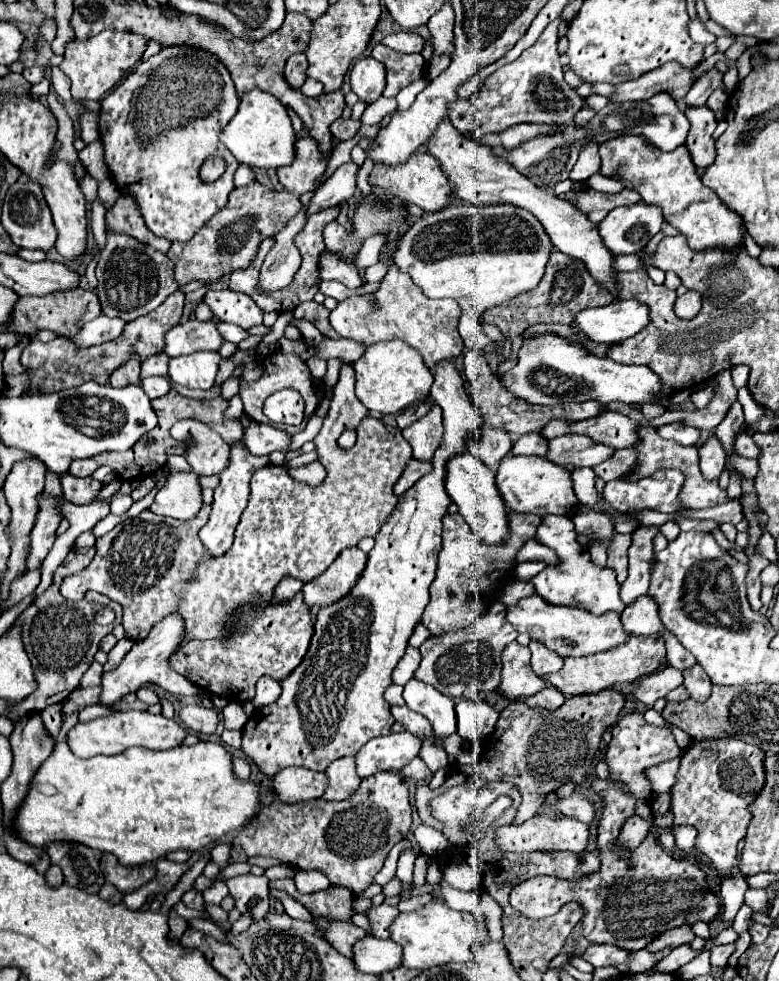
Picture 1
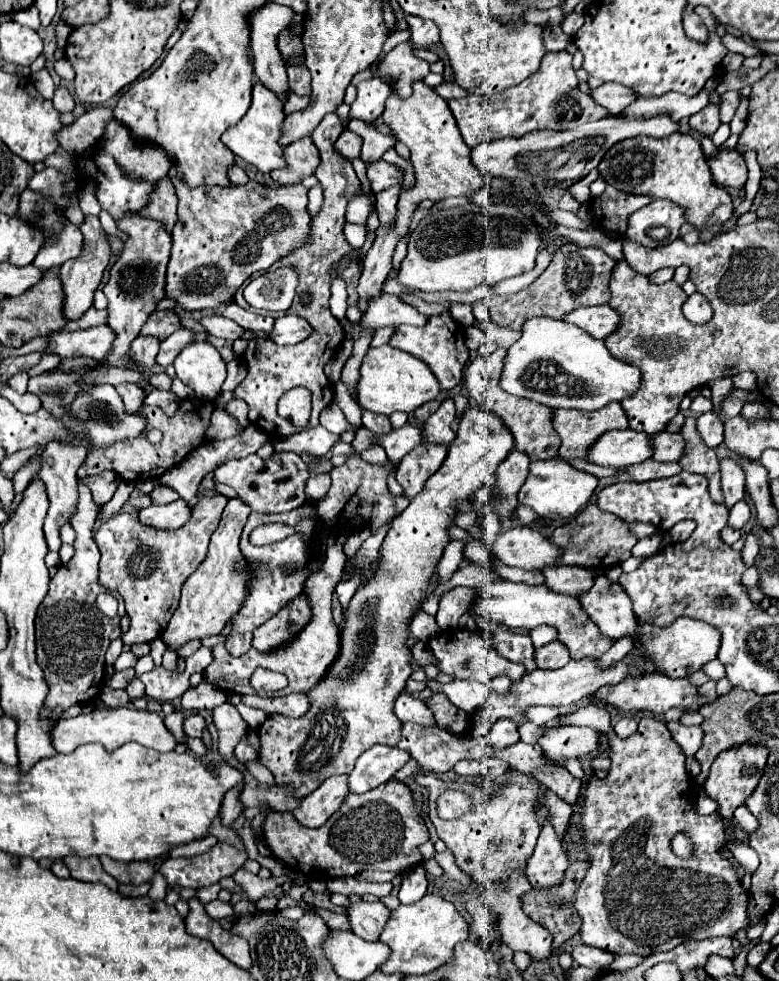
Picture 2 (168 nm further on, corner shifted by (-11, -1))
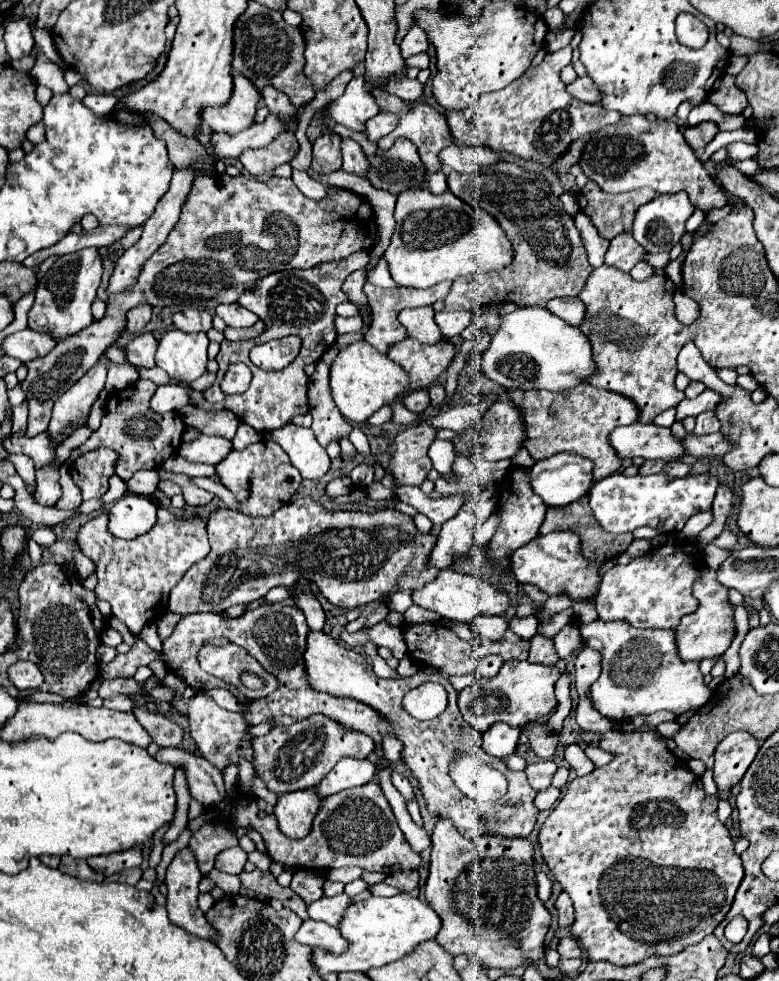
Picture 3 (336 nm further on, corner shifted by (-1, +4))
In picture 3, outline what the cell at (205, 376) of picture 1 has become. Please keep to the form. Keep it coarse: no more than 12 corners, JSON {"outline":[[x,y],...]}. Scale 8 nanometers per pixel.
{"outline":[[169,330],[155,362],[171,378],[207,372],[207,334]]}

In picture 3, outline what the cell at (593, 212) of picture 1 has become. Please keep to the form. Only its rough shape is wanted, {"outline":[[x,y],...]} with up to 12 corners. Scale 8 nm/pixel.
{"outline":[[589,180],[581,212],[611,240],[629,232],[635,210],[657,194],[607,194]]}

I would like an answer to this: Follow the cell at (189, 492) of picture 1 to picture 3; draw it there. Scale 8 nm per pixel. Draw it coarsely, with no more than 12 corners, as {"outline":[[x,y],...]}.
{"outline":[[127,494],[109,508],[109,532],[137,538],[157,524],[157,504]]}

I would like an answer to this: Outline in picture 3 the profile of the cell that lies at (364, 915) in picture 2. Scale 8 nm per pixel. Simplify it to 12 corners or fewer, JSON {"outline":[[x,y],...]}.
{"outline":[[347,894],[309,904],[313,920],[339,926],[351,906]]}

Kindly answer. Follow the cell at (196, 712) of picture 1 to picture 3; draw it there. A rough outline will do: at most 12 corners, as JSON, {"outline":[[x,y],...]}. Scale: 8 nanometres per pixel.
{"outline":[[133,708],[155,744],[179,746],[185,730],[167,716]]}

